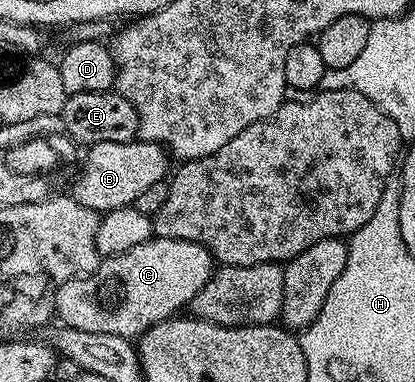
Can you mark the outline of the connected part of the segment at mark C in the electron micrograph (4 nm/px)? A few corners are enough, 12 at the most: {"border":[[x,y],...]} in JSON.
{"border":[[151,236],[54,295],[80,332],[134,340],[185,311],[216,263]]}

